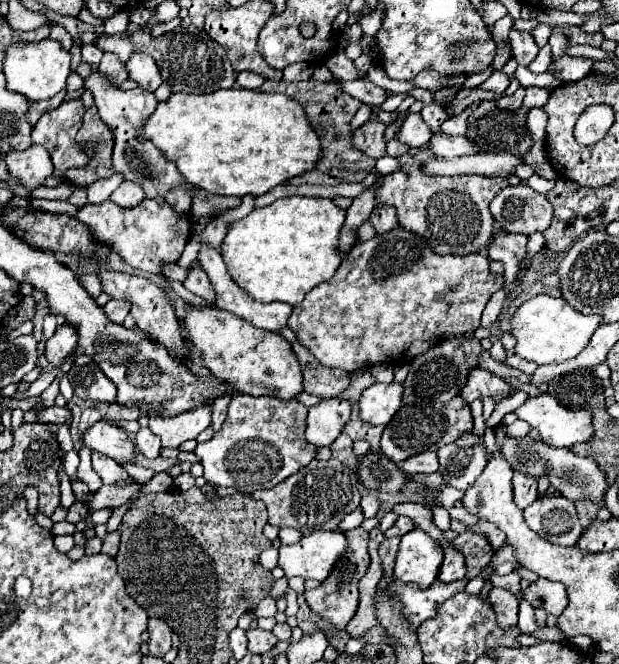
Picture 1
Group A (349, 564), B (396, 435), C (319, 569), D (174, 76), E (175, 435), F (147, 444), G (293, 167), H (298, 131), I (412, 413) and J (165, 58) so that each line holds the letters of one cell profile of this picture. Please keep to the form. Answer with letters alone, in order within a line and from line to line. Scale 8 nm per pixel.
A
B I
C
D J
E
F
G H

